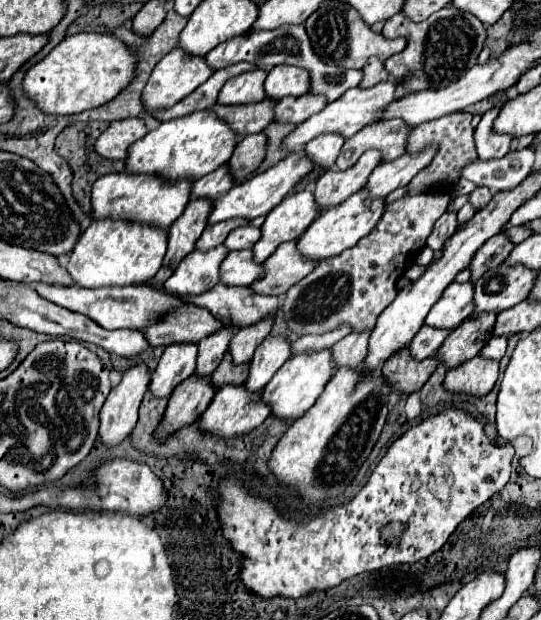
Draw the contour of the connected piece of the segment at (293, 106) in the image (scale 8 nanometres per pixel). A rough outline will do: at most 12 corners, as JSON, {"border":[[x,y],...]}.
{"border":[[305,93],[275,103],[275,123],[303,123],[327,105]]}

